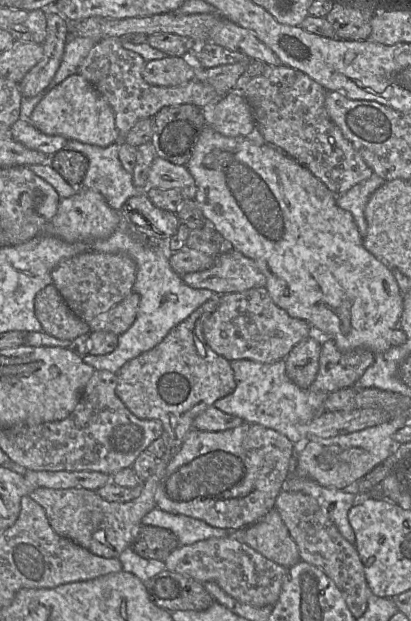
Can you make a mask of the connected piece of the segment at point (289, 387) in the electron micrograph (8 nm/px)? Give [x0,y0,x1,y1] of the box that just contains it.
[213,359,329,445]

